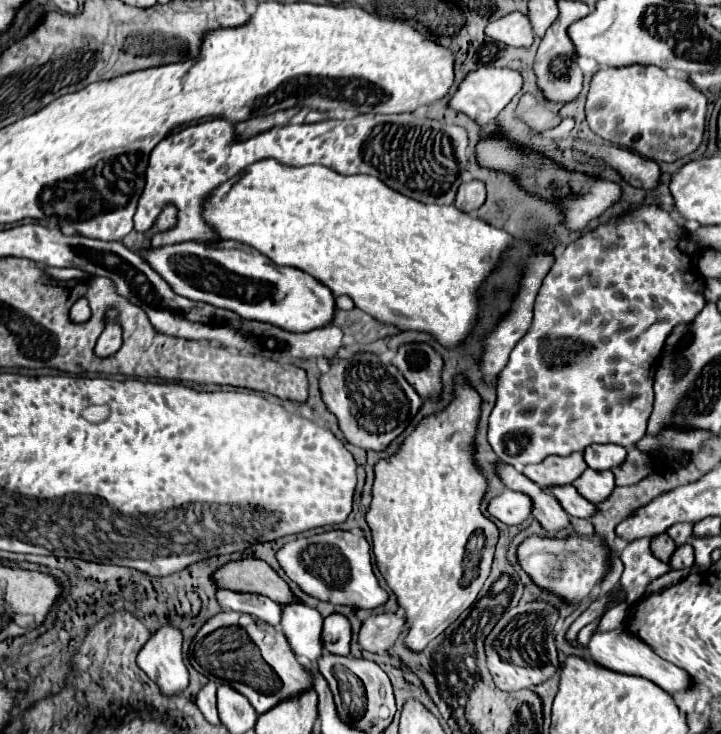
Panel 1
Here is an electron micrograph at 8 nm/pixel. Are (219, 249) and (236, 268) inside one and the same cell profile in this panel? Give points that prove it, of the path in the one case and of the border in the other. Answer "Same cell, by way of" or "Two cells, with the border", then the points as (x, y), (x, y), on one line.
Same cell, by way of (228, 259)

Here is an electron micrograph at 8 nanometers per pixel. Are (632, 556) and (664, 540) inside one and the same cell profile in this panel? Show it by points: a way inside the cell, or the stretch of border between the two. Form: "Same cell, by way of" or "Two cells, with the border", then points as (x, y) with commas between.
Two cells, with the border (651, 539), (650, 550), (652, 551), (652, 554), (656, 558), (658, 558), (659, 561), (668, 563)

